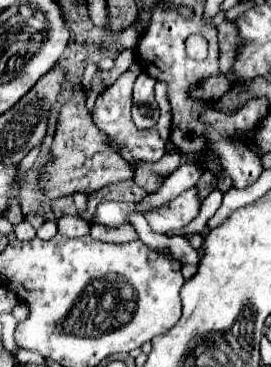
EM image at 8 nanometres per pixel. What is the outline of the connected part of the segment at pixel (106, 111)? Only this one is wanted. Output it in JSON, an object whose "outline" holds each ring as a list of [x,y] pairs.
{"outline":[[[138,66],[128,68],[126,74],[122,74],[106,92],[102,92],[96,100],[96,106],[92,110],[94,124],[106,132],[118,148],[118,154],[134,168],[136,162],[158,162],[164,156],[164,142],[160,140],[156,130],[138,130],[130,118],[130,106],[132,106],[132,86],[136,76],[140,74]]]}

